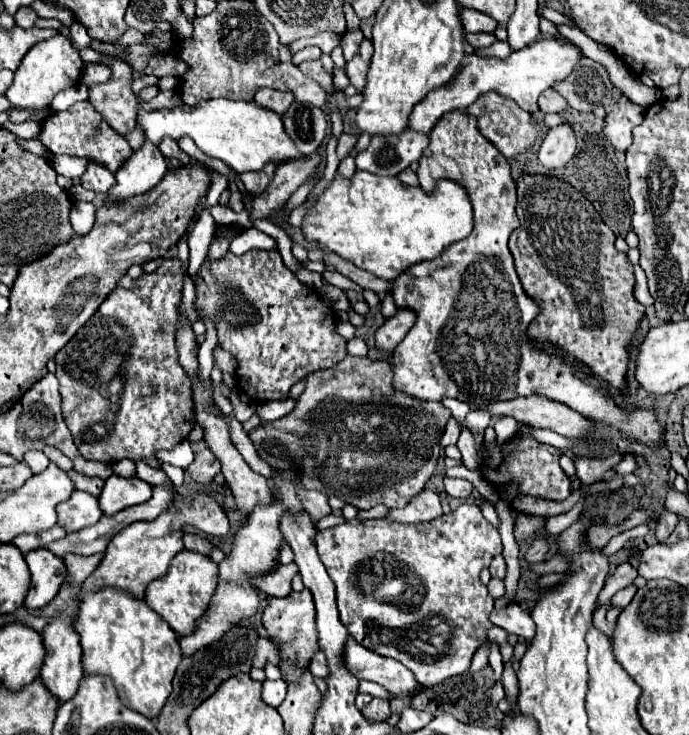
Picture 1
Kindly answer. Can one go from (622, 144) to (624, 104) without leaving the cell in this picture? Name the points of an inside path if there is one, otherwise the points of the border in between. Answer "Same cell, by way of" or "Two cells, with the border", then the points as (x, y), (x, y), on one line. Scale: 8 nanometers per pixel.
Same cell, by way of (617, 124)

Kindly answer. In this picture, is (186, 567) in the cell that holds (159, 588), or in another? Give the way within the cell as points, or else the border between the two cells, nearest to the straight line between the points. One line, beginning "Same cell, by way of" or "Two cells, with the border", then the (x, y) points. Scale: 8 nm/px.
Same cell, by way of (180, 587)

